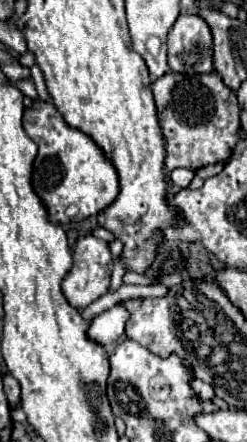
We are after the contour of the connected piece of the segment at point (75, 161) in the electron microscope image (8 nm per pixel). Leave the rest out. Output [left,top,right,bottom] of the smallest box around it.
[24,99,118,223]

